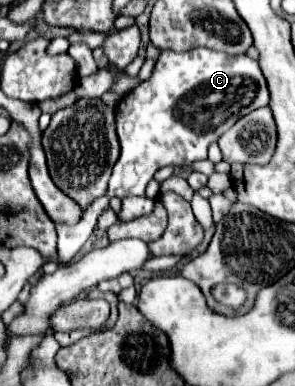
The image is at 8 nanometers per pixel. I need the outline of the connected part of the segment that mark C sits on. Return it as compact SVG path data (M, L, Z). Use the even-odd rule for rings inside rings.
M206 47L176 53L166 49L160 53L154 73L142 81L116 105L116 131L120 137L120 157L114 165L106 195L92 201L74 225L56 223L60 263L68 263L92 235L98 217L110 207L112 197L144 195L148 181L160 167L184 167L192 161L208 157L210 143L230 129L240 115L270 103L270 91L258 59L250 55L228 55Z

